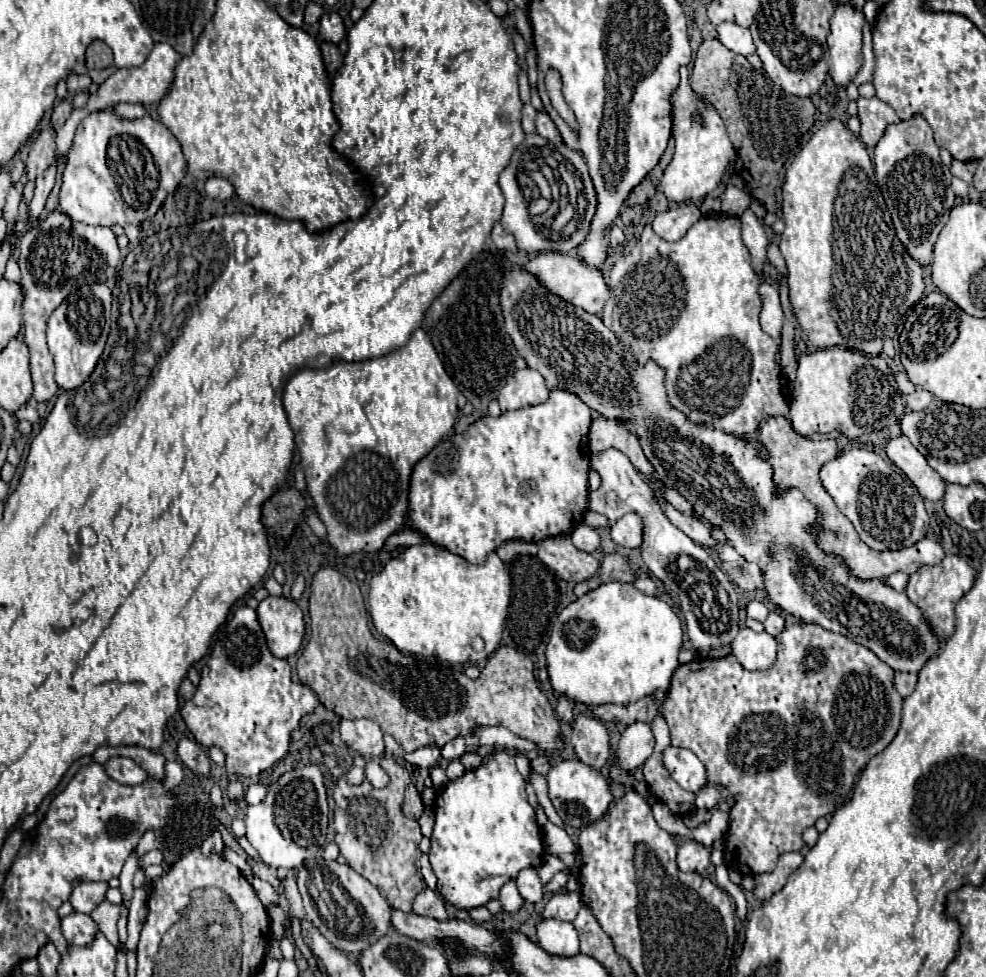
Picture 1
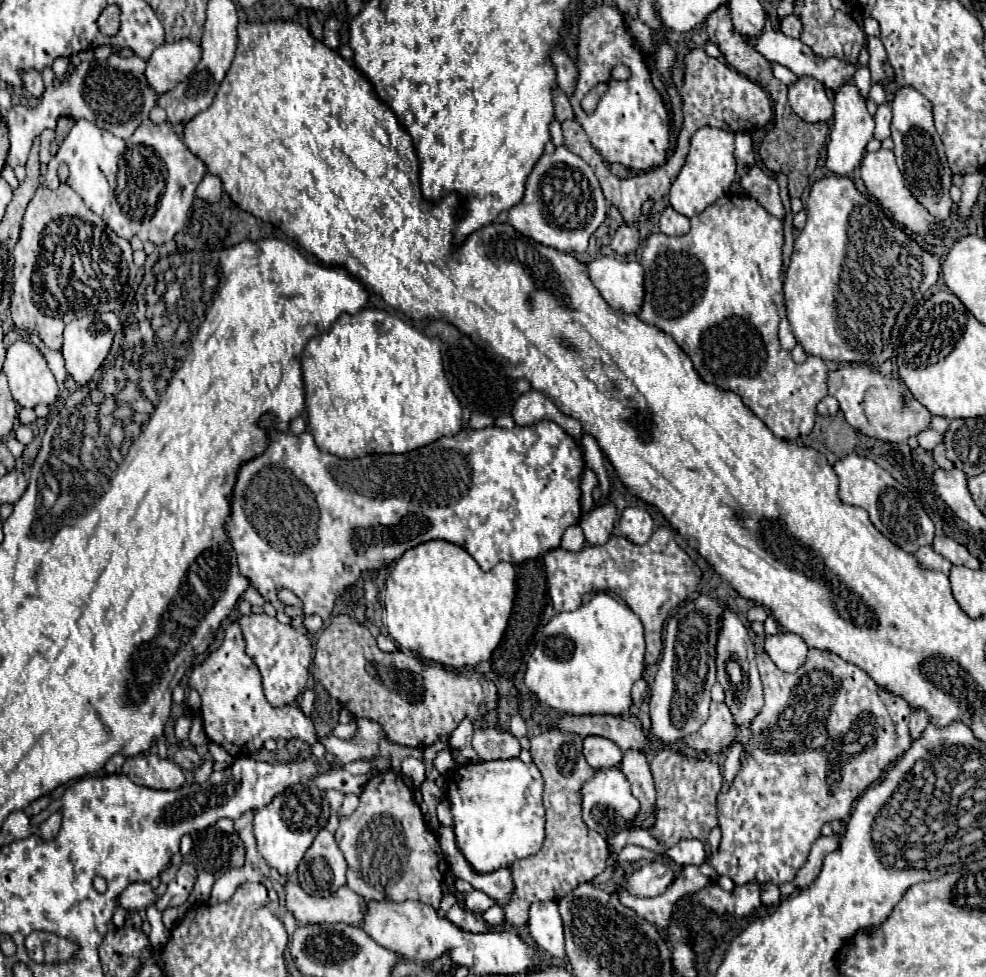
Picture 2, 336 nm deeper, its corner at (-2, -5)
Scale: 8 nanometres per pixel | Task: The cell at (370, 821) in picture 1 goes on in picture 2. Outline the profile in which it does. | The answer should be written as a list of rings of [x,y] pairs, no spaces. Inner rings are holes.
[[[388,770],[374,774],[368,784],[364,786],[364,792],[360,796],[360,806],[346,818],[340,818],[340,826],[336,830],[336,842],[340,850],[344,852],[344,858],[348,862],[348,874],[346,884],[350,890],[360,894],[366,900],[392,900],[392,902],[404,902],[404,900],[418,900],[432,908],[440,906],[442,900],[442,878],[448,870],[448,866],[440,866],[444,854],[440,850],[438,838],[432,830],[428,830],[424,816],[414,802],[412,790],[406,786],[400,774]]]

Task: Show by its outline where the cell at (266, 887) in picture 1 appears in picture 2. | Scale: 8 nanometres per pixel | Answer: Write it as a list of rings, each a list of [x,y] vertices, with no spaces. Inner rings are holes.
[[[246,861],[244,866],[238,869],[230,869],[220,874],[214,883],[210,898],[206,900],[206,904],[212,902],[226,902],[235,893],[238,886],[244,882],[262,883],[264,877],[255,871]]]

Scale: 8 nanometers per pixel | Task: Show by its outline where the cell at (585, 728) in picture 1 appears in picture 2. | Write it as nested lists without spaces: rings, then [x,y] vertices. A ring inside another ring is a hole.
[[[588,736],[584,740],[584,756],[594,770],[602,770],[616,766],[622,760],[622,750],[608,738]]]

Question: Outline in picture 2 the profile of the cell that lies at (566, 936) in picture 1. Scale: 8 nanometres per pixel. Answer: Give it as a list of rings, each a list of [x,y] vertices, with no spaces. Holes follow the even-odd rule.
[[[534,902],[528,920],[530,938],[550,956],[564,960],[564,932],[556,902]]]

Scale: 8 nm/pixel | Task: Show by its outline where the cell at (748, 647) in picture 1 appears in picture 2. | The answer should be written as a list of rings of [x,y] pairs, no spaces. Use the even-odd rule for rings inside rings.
[[[790,632],[768,636],[764,642],[764,650],[784,672],[796,672],[804,664],[804,658],[808,654],[806,642],[798,634]]]

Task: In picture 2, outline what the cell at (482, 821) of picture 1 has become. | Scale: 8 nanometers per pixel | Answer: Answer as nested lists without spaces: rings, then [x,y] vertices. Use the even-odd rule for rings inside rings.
[[[520,758],[488,760],[476,764],[462,764],[448,782],[448,800],[454,814],[454,832],[458,848],[476,872],[494,872],[508,868],[512,862],[536,854],[544,842],[544,808],[542,808],[542,774],[534,762],[524,764]]]

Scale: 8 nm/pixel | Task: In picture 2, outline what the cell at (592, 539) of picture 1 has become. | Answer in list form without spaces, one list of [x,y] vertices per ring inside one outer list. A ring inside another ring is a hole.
[[[580,524],[570,526],[570,528],[564,532],[560,546],[562,546],[564,550],[572,550],[572,552],[576,552],[576,550],[580,550],[580,548],[584,546],[584,532],[582,532]]]

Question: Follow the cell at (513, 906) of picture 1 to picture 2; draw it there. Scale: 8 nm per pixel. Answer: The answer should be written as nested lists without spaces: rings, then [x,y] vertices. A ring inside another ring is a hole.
[[[480,890],[466,892],[466,894],[462,894],[462,898],[464,898],[464,906],[466,906],[466,910],[472,910],[474,914],[480,914],[480,912],[488,910],[488,908],[494,904],[492,898],[486,896],[486,894],[480,892]]]

